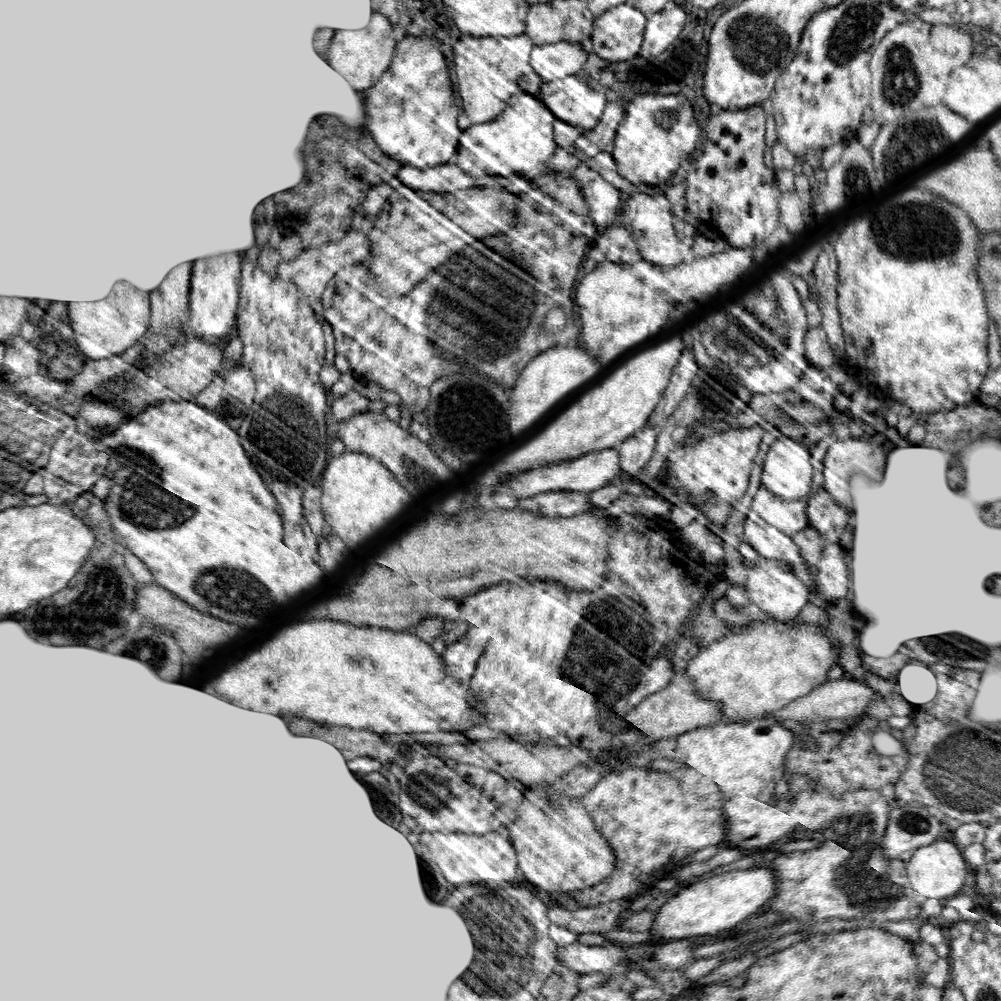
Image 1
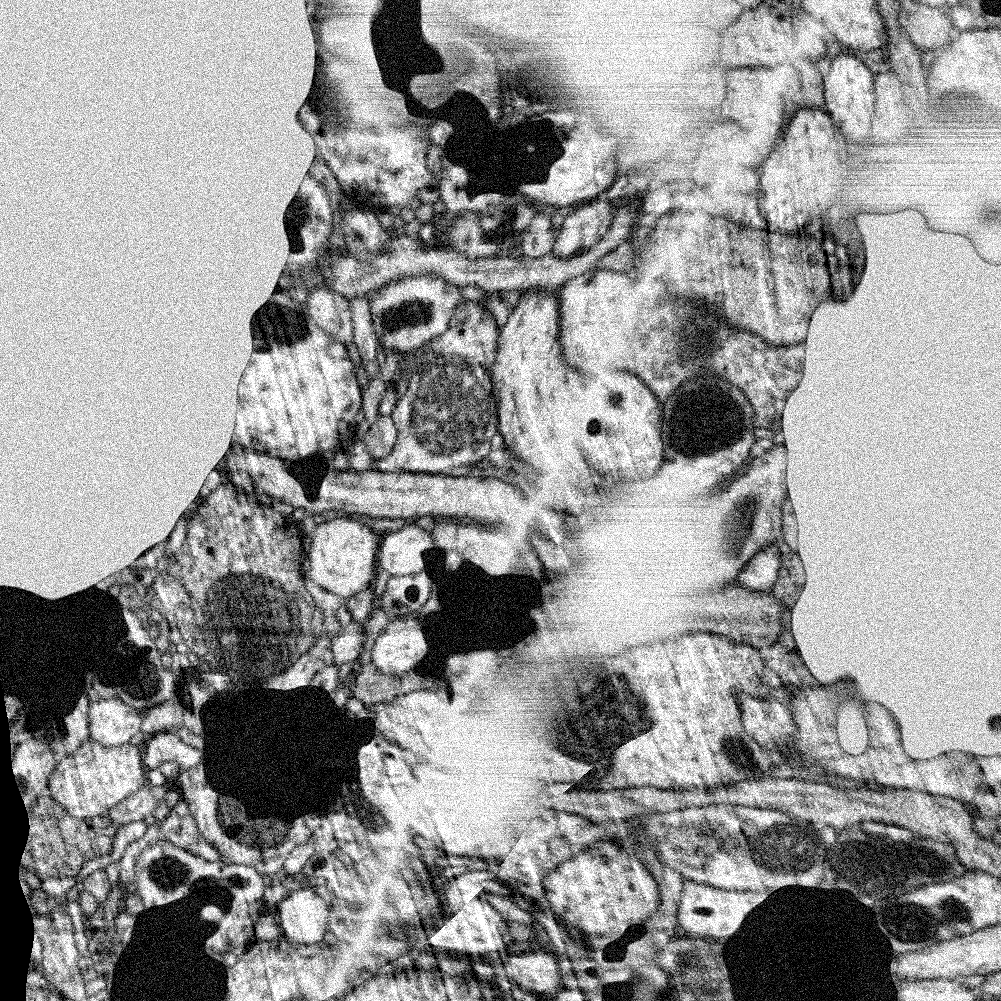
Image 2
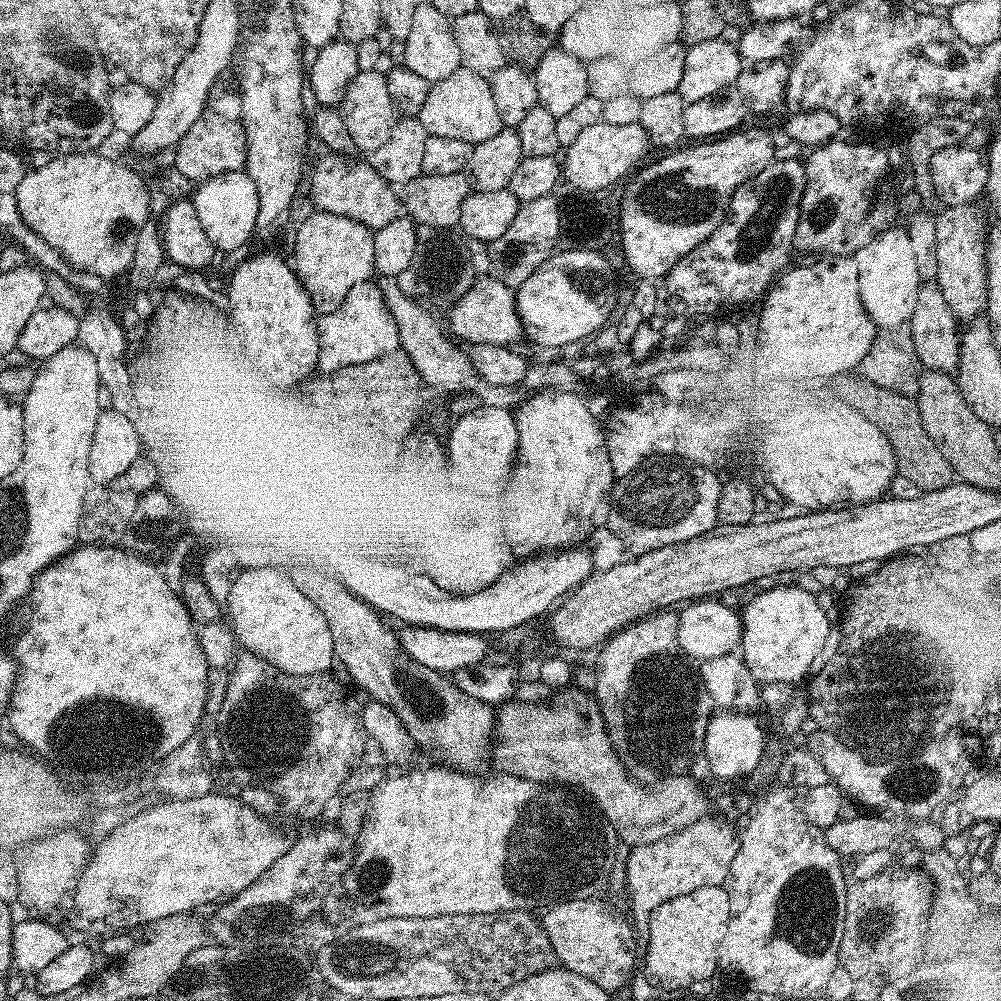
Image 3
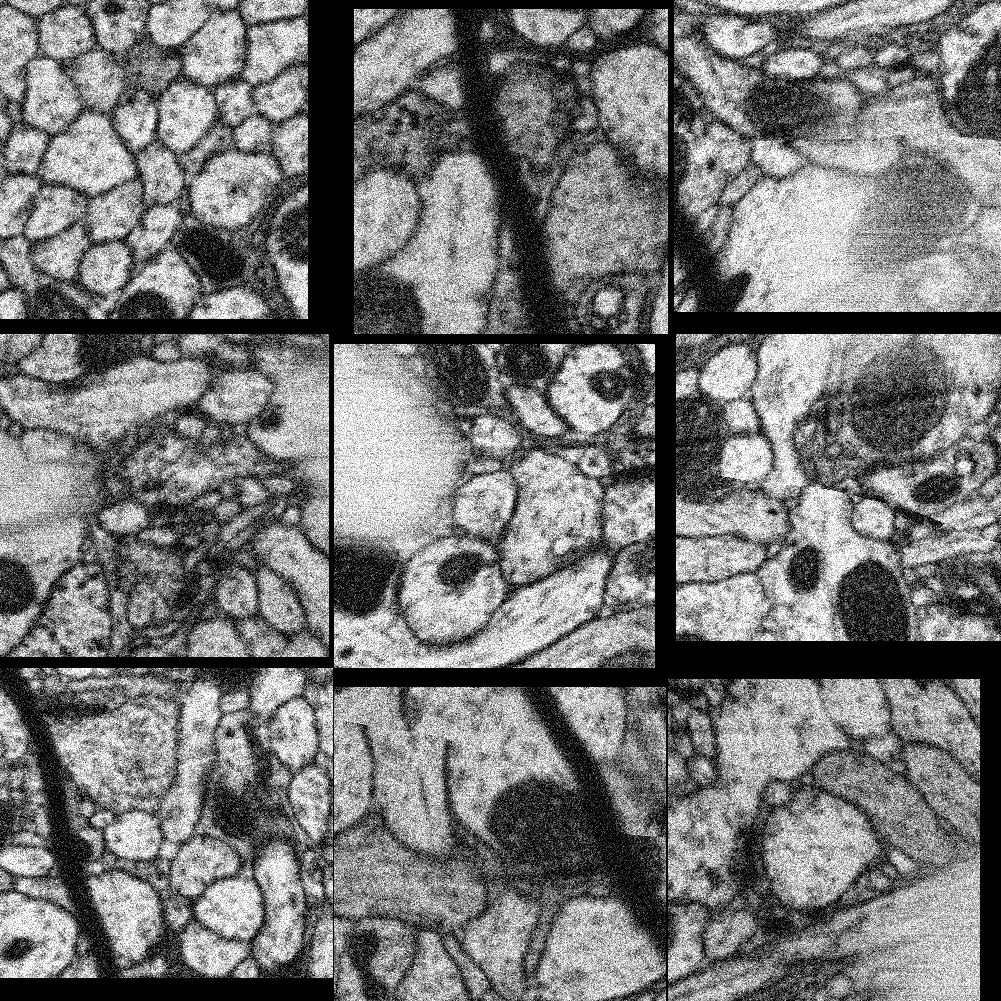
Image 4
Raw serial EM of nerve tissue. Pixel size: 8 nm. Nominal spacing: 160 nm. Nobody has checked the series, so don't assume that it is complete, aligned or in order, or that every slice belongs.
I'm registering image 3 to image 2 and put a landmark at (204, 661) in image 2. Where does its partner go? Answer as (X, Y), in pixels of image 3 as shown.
(945, 723)

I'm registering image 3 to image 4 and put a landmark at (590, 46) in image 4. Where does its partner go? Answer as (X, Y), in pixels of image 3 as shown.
(234, 276)

